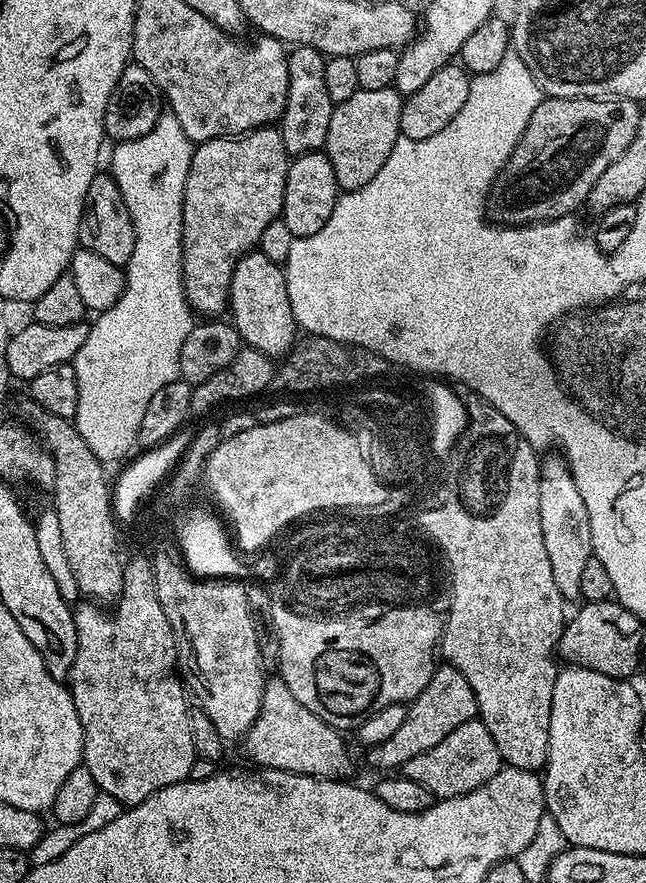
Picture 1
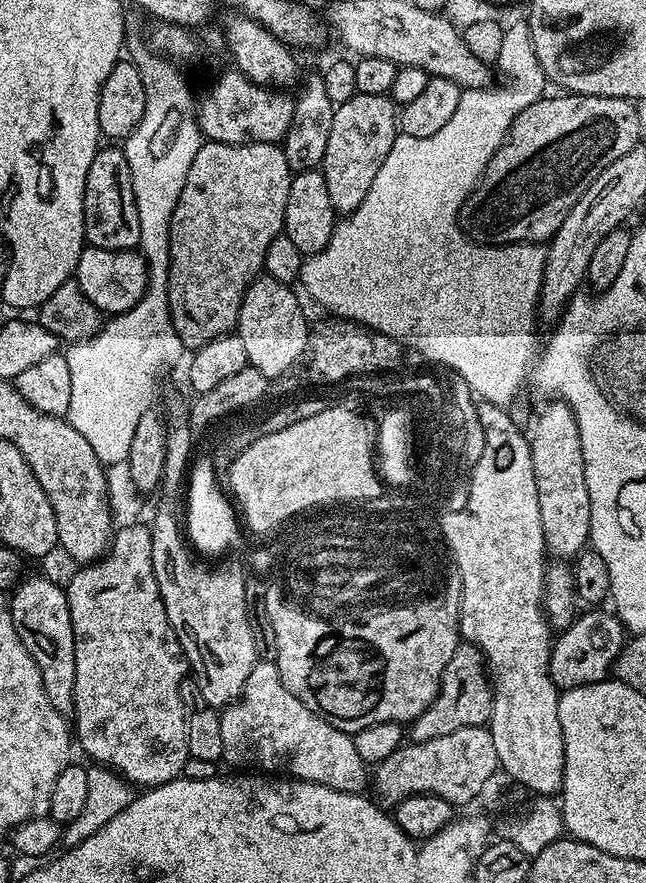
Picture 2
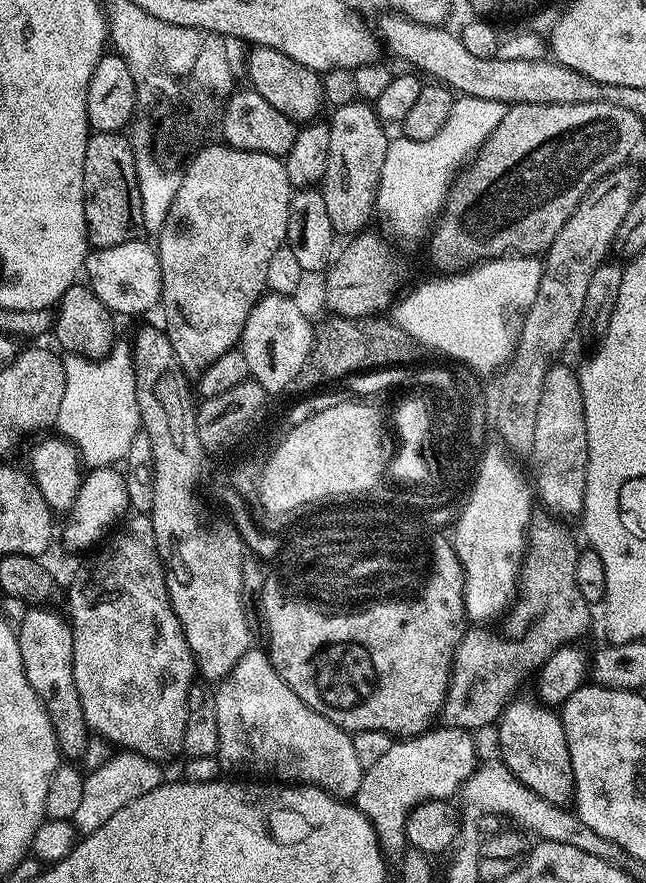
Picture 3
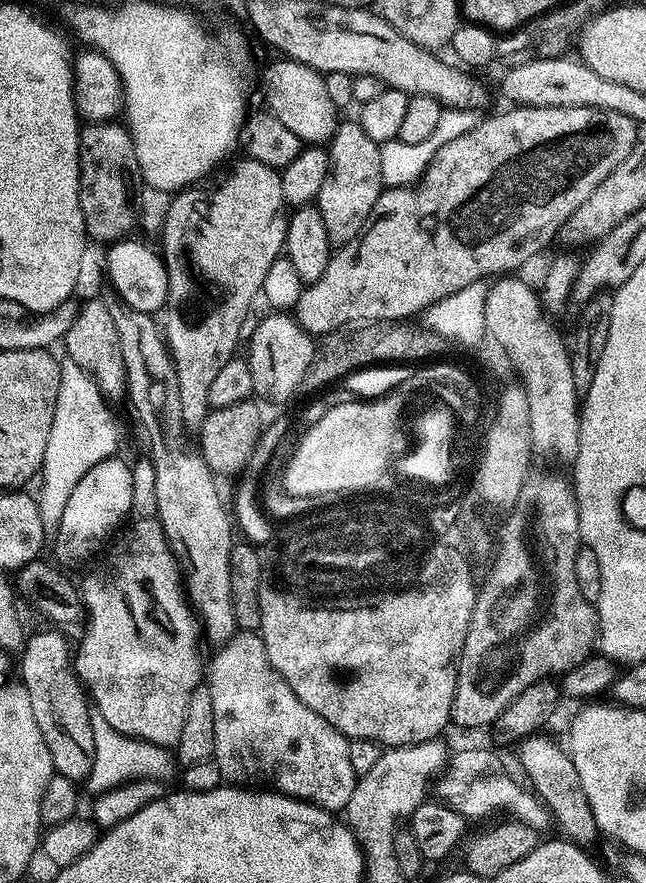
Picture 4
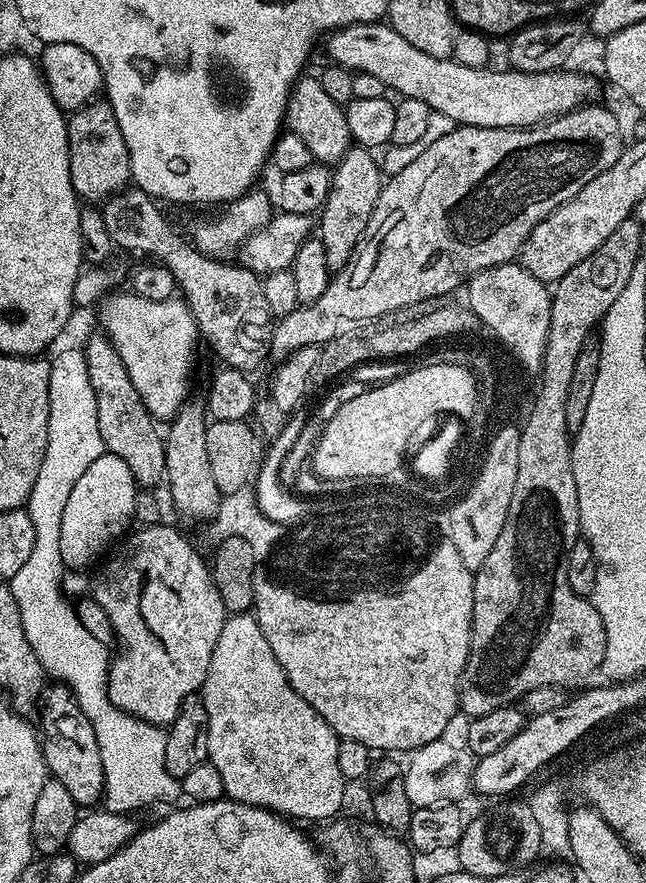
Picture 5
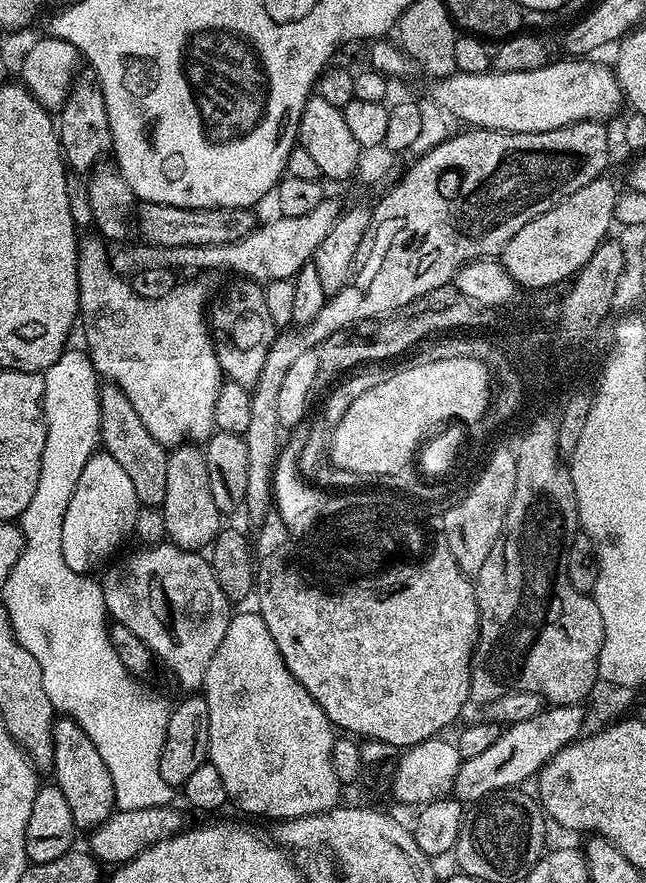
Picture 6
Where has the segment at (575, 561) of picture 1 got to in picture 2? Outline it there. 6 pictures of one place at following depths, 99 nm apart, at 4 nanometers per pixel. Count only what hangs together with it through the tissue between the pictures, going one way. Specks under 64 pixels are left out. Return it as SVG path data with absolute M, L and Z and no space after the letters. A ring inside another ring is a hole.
M552 402L540 412L536 425L530 431L532 461L534 462L534 486L538 486L538 514L542 514L544 547L556 558L574 558L590 540L590 490L586 490L586 470L582 458L582 438L578 434L576 416L570 406Z

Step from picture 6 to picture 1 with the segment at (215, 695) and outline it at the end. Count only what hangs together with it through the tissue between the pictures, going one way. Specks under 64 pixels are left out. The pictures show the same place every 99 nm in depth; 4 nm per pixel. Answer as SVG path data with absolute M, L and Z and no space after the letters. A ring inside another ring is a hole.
M273 678L264 685L258 718L254 718L242 745L253 765L299 776L317 776L323 780L344 780L351 777L348 775L352 772L352 756L340 736L343 735L322 722L318 714L310 714L310 710L290 694L290 686L286 686L284 680Z

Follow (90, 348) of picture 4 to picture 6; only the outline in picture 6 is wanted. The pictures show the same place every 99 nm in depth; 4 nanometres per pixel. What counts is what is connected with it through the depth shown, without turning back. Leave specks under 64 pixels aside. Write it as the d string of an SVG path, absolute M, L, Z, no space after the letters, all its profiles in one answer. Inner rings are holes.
M105 383L100 390L100 444L103 451L108 452L110 458L114 458L118 466L122 466L122 470L126 470L126 475L134 486L136 501L145 509L159 509L166 498L166 462L169 449L157 442L154 434L146 430L146 426L142 426L142 418L138 418L134 406L130 406L130 400L118 390L116 384Z

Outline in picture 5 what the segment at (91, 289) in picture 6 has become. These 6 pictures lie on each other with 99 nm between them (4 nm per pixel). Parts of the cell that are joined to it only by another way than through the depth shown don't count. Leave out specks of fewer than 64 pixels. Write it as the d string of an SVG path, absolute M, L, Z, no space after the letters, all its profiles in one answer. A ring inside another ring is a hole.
M131 290L113 291L105 295L98 305L100 324L103 335L118 350L118 358L122 358L122 366L126 366L126 374L130 374L130 382L134 382L134 390L142 398L146 410L157 422L171 421L184 401L189 399L188 383L192 376L192 359L196 356L196 340L198 342L198 325L188 305L183 299L147 300L137 296Z

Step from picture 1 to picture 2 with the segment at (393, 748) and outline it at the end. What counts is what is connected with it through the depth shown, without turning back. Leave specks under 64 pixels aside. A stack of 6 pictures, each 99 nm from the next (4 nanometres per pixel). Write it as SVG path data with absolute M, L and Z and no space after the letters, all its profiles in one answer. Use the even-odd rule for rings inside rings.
M467 642L456 649L454 658L446 662L446 670L440 679L440 689L436 701L428 707L410 725L411 743L430 742L430 738L442 738L442 734L450 734L453 730L462 730L466 726L487 725L492 713L492 690L494 684L488 674L486 661L480 651Z

